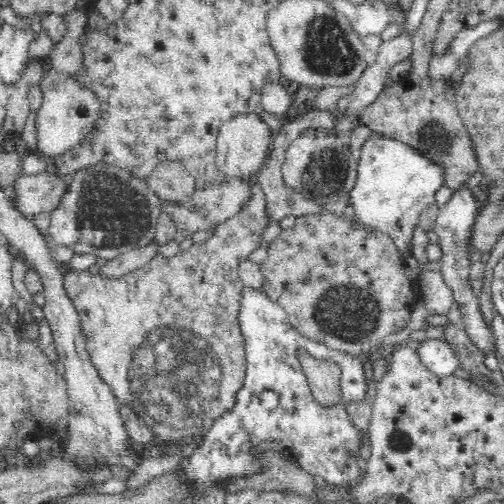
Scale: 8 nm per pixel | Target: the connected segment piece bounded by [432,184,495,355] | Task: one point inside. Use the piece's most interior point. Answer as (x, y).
(454, 220)

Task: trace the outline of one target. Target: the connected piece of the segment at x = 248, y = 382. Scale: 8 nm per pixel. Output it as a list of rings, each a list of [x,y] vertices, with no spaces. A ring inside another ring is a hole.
[[[242,284],[240,288],[238,323],[244,340],[246,359],[245,378],[243,379],[242,389],[236,390],[234,404],[226,408],[215,418],[214,424],[208,430],[208,433],[202,438],[203,443],[194,451],[189,459],[183,460],[180,467],[187,470],[187,476],[191,482],[195,482],[195,488],[202,490],[200,496],[214,492],[216,480],[226,480],[230,476],[230,481],[236,485],[236,476],[252,474],[258,470],[258,461],[256,456],[265,451],[276,451],[284,459],[290,459],[302,470],[311,475],[322,477],[329,487],[342,490],[352,486],[358,478],[363,477],[362,469],[356,460],[351,458],[352,452],[359,454],[365,432],[358,432],[358,429],[350,423],[346,415],[345,406],[352,401],[362,401],[367,396],[368,381],[364,364],[359,357],[348,353],[337,352],[326,346],[310,342],[297,331],[293,329],[288,321],[287,315],[282,307],[275,305],[270,297],[260,288],[246,286]],[[305,352],[312,355],[314,359],[326,359],[334,361],[342,369],[342,380],[340,388],[342,399],[338,400],[332,406],[324,406],[315,401],[313,392],[308,385],[302,364],[300,364],[299,353]],[[272,392],[276,396],[276,406],[262,404],[262,394]]]

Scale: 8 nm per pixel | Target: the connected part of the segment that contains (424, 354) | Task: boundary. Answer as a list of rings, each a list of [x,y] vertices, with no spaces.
[[[424,340],[413,345],[422,365],[438,377],[453,375],[460,368],[458,357],[444,340]]]

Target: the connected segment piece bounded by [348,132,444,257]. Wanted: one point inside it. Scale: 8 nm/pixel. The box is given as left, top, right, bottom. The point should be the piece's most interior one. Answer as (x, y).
(395, 182)

